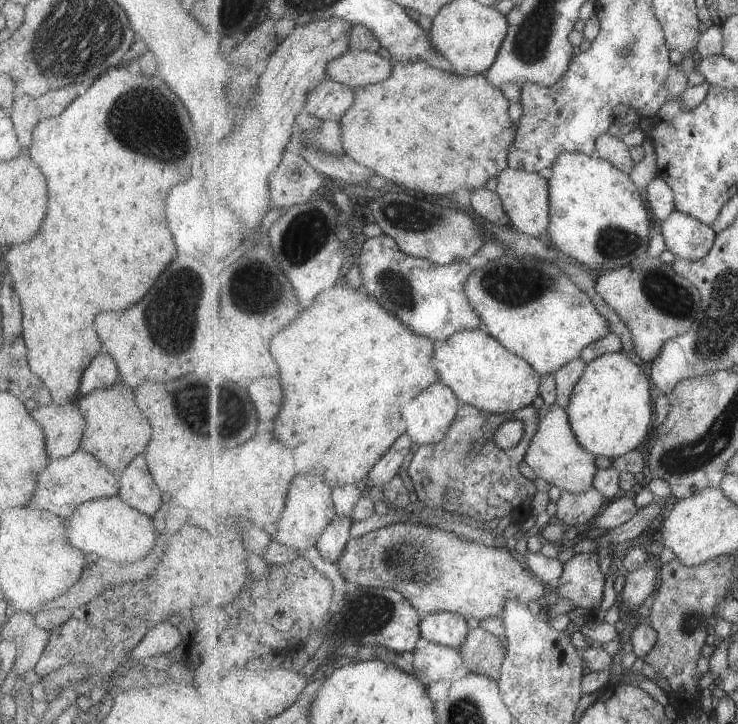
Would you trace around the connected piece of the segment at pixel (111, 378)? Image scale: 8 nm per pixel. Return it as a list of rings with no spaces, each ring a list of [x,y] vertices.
[[[104,351],[93,357],[80,378],[79,396],[95,389],[104,389],[120,380],[115,361]]]

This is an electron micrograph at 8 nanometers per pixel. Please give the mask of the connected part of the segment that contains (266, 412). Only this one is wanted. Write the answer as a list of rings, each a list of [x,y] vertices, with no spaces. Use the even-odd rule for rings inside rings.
[[[261,378],[249,386],[249,394],[259,410],[261,420],[275,420],[283,408],[283,386],[279,378]]]

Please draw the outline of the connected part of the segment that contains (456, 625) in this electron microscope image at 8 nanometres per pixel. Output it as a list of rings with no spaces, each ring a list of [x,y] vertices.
[[[437,611],[423,616],[420,624],[422,641],[461,648],[471,628],[467,619],[449,611]]]

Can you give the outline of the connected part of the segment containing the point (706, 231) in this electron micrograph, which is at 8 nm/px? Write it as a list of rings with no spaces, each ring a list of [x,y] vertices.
[[[673,211],[661,224],[668,250],[682,259],[703,258],[712,248],[716,230],[683,211]]]

